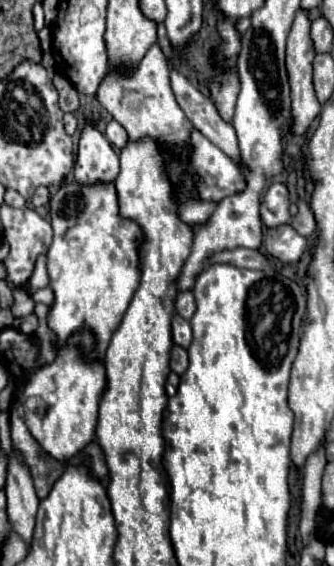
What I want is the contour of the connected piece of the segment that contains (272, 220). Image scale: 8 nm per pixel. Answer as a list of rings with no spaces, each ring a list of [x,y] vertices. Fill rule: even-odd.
[[[272,184],[264,198],[262,198],[262,220],[266,226],[278,226],[278,224],[288,224],[290,222],[290,194],[286,184]]]

